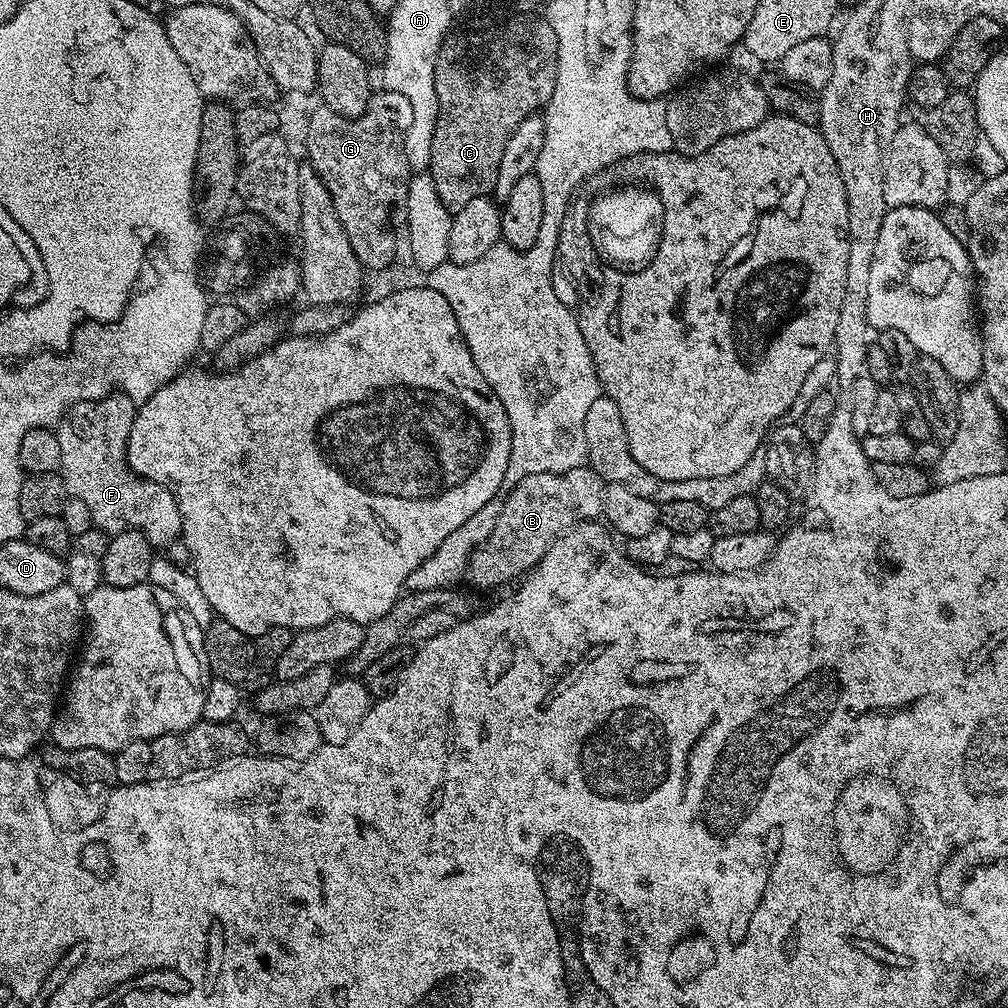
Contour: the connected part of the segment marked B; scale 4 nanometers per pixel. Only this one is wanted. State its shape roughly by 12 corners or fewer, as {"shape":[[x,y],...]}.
{"shape":[[591,466],[512,487],[468,559],[479,590],[536,566],[603,513]]}

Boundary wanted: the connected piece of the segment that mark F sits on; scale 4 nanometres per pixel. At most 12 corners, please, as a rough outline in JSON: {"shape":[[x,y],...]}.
{"shape":[[116,390],[58,425],[59,473],[105,534],[181,539],[160,484],[128,467],[137,405]]}

